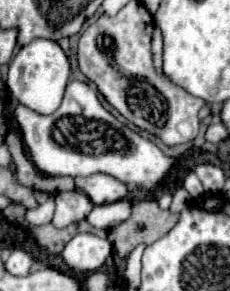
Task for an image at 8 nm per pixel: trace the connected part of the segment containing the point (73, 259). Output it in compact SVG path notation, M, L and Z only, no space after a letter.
M76 234L62 250L64 262L78 272L98 270L112 254L112 244L94 234Z

